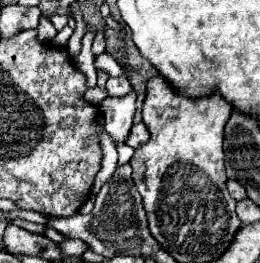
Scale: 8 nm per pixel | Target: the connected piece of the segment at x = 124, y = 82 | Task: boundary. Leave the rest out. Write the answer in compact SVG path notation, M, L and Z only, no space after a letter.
M110 77L110 79L106 81L106 91L108 91L108 95L120 97L120 95L128 93L128 89L132 89L132 85L130 85L130 81L128 81L126 77Z

